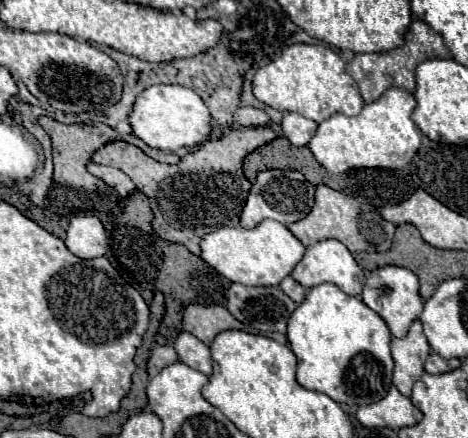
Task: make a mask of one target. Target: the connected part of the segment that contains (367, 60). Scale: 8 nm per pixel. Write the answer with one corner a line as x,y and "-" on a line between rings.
415,18
411,22
411,28
409,28
407,36
405,36
403,46
399,46
399,48
395,48
391,52
355,54
355,58
347,64
347,70
353,76
353,80
357,82
365,104
371,104
389,88
403,88
403,90
413,92
415,90
415,68
421,62
431,60
431,58
451,58
451,52
445,46
441,34
437,34
429,24

